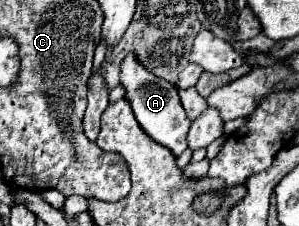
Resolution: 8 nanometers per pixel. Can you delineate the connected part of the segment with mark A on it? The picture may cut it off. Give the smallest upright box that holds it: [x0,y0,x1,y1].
[120,53,190,157]

